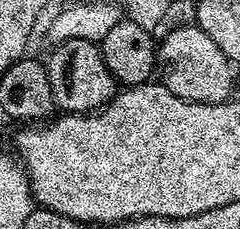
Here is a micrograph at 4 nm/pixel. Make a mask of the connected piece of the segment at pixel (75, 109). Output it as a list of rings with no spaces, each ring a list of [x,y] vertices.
[[[67,40],[56,43],[52,47],[53,55],[47,58],[47,69],[51,80],[51,92],[57,101],[57,110],[66,114],[91,114],[100,111],[109,105],[119,93],[119,83],[113,73],[107,68],[107,64],[101,55],[100,45],[87,40]]]

